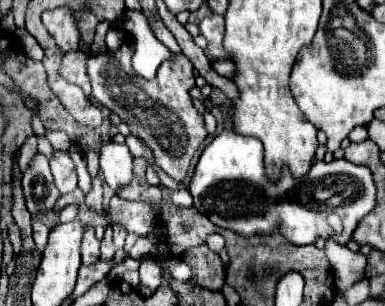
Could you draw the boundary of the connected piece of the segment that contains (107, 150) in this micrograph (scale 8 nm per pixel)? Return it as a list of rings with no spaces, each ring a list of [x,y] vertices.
[[[107,143],[101,147],[101,171],[107,185],[117,193],[119,189],[127,187],[133,177],[133,155],[129,153],[127,145]]]

